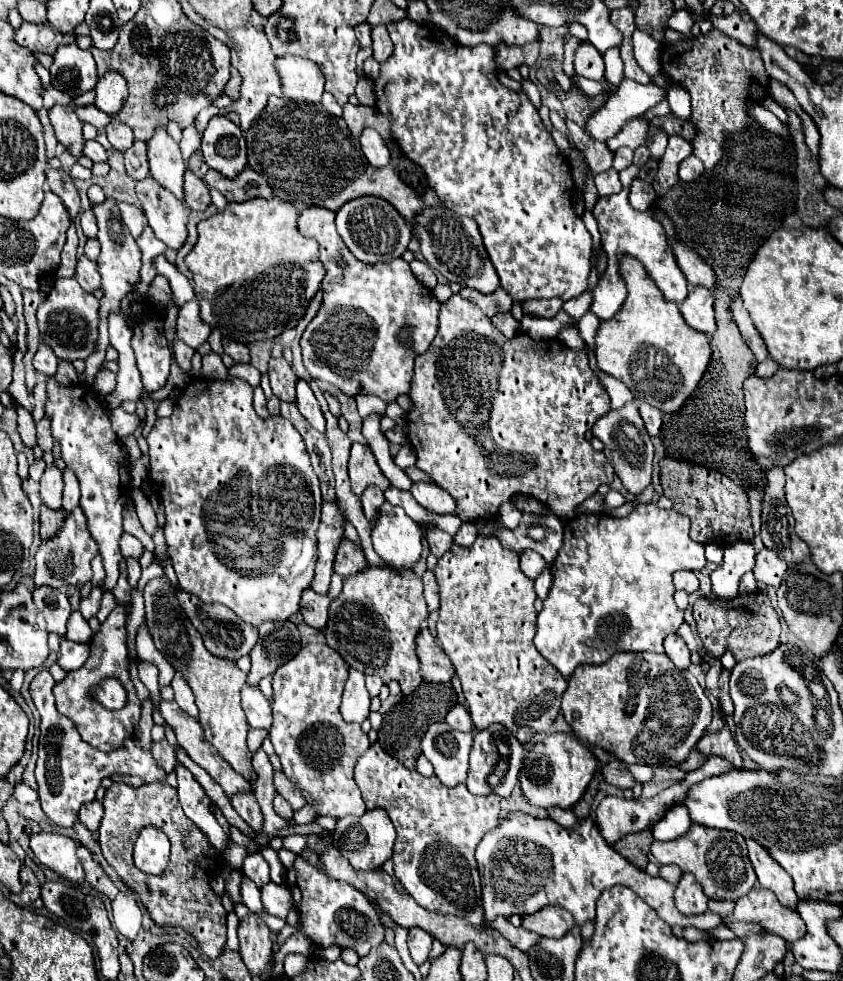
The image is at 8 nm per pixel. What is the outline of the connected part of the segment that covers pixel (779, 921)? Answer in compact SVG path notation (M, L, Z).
M754 888L750 894L742 896L736 902L732 920L746 920L756 922L762 928L778 934L786 942L794 942L804 936L806 926L796 910L790 910L790 906L782 906L770 890Z

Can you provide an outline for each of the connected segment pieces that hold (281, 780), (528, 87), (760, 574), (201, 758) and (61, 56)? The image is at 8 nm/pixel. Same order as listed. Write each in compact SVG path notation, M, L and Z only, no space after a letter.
M274 772L274 786L282 794L282 798L292 806L292 810L300 810L306 804L302 792L292 782L288 782L284 772Z
M520 66L518 70L520 70L520 74L522 74L522 92L524 92L532 104L539 109L542 106L540 92L538 86L528 78L528 66Z
M762 548L756 554L756 566L752 572L756 580L776 588L782 582L782 576L786 574L786 570L788 570L788 564L778 554L774 554L770 548Z
M160 700L160 714L162 714L162 718L166 720L166 724L172 726L172 730L174 730L174 734L176 734L176 738L178 738L178 744L188 752L188 756L190 756L198 766L202 766L202 768L222 786L222 790L226 792L226 796L232 796L232 794L238 794L238 792L252 792L252 790L254 790L252 784L250 784L244 776L236 774L236 772L228 766L228 762L216 752L216 748L204 738L204 732L202 732L200 722L194 720L194 718L190 718L186 712L182 712L180 706L178 706L174 700L170 700L170 702L168 702L168 700Z
M76 42L68 46L60 46L54 52L48 70L50 70L52 86L70 94L72 98L92 90L98 82L96 62L90 50L80 50Z

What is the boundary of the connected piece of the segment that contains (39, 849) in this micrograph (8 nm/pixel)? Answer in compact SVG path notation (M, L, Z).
M34 834L30 838L30 848L46 868L58 872L74 884L82 884L84 870L76 856L78 844L72 838L58 834Z

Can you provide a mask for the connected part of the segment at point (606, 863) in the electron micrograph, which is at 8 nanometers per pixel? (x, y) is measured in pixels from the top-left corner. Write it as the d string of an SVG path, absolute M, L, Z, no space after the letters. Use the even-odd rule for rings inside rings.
M524 812L508 814L502 824L486 832L476 848L476 860L482 874L484 912L488 920L496 916L534 914L548 904L566 908L576 924L594 922L596 900L604 888L616 884L632 888L642 900L646 900L658 916L670 926L696 926L700 930L712 930L722 924L722 918L710 910L700 916L684 916L674 906L674 884L664 878L648 876L636 868L624 856L620 856L602 838L594 818L582 820L576 828L564 828L550 818L534 818Z

